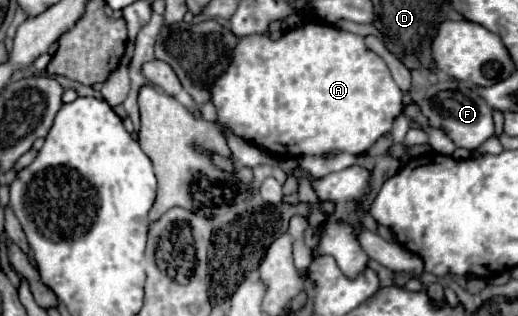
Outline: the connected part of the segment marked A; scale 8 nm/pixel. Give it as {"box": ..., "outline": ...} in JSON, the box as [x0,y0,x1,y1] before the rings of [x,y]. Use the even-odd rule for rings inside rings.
{"box":[212,21,402,157],"outline":[[[310,21],[310,23],[304,23],[300,27],[288,29],[278,41],[272,41],[266,35],[242,37],[240,43],[236,45],[236,49],[234,49],[234,57],[232,57],[232,63],[228,65],[228,71],[224,75],[220,75],[214,83],[214,87],[212,87],[212,101],[218,109],[218,127],[220,129],[226,127],[226,129],[234,131],[238,137],[242,137],[242,139],[246,139],[246,141],[250,141],[258,147],[264,147],[274,157],[276,157],[276,153],[280,157],[298,157],[298,155],[326,155],[330,151],[346,151],[346,153],[352,153],[352,155],[362,155],[362,153],[366,153],[368,147],[374,145],[374,141],[378,137],[382,137],[384,133],[388,133],[392,129],[394,119],[402,113],[402,91],[394,83],[394,79],[390,75],[390,69],[384,63],[384,59],[378,57],[374,51],[370,51],[364,45],[364,37],[342,31],[342,29],[326,25],[326,23],[316,23],[316,21]]]}

